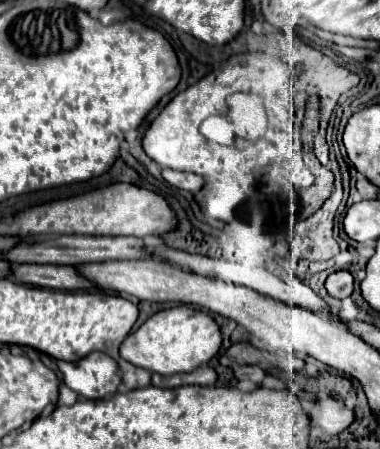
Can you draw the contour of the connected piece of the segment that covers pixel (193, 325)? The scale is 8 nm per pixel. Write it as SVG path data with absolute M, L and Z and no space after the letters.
M180 305L172 309L164 309L154 313L146 323L130 333L124 343L120 345L120 357L128 363L160 373L160 375L174 375L174 373L190 373L200 365L206 365L220 349L222 335L216 321L202 313L200 309Z

